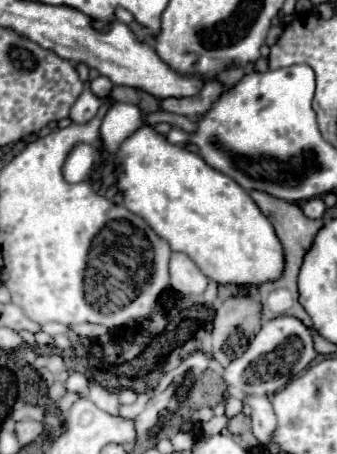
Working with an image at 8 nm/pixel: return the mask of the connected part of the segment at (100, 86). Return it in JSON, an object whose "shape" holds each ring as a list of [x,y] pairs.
{"shape":[[[98,75],[94,81],[90,81],[90,89],[92,89],[92,93],[96,97],[106,99],[108,93],[110,93],[110,89],[112,89],[112,81],[108,77],[104,77],[104,75]]]}

